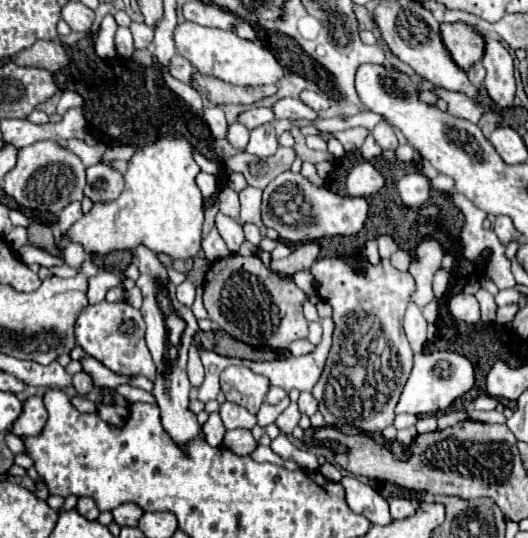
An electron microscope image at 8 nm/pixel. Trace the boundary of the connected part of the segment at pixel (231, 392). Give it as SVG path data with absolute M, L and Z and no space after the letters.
M227 366L221 372L221 390L229 402L235 402L247 408L251 414L257 414L269 390L269 380L245 366Z

